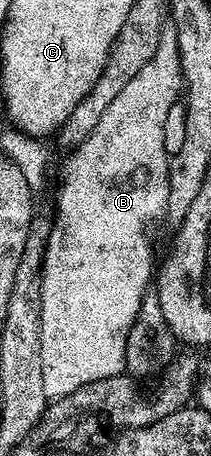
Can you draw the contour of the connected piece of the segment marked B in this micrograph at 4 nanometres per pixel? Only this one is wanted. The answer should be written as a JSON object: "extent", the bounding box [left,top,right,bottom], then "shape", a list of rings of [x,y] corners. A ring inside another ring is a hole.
{"extent":[39,37,182,400],"shape":[[[163,37],[159,41],[159,49],[155,49],[155,57],[127,81],[127,86],[116,95],[115,101],[107,105],[103,117],[86,139],[68,152],[69,160],[61,171],[61,188],[57,191],[57,216],[51,222],[49,239],[45,243],[45,261],[41,264],[41,332],[39,333],[39,353],[43,357],[43,389],[50,400],[62,399],[65,395],[75,393],[83,385],[91,385],[95,381],[103,381],[112,375],[122,374],[125,362],[125,346],[127,333],[135,321],[139,305],[147,293],[147,283],[155,273],[155,259],[153,251],[149,248],[149,235],[145,230],[152,219],[160,220],[165,213],[167,205],[167,189],[169,188],[169,161],[170,148],[165,148],[165,122],[169,119],[169,110],[173,102],[178,102],[182,94],[181,66],[179,65],[179,49],[177,40],[173,37]]]}

